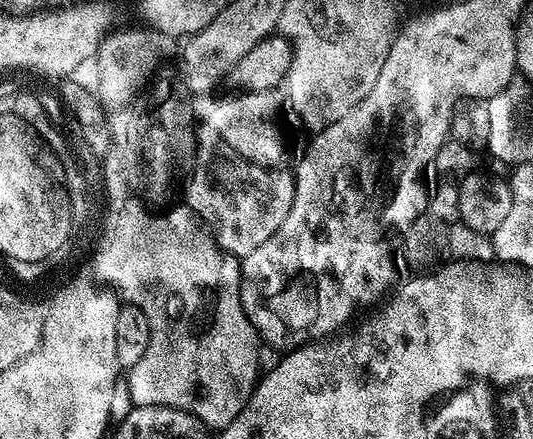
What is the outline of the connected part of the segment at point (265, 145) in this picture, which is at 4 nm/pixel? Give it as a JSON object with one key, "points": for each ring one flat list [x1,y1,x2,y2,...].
{"points":[[237,90,234,96,221,96,218,100,206,99,206,104,199,108,199,116,205,119,206,126,219,137,222,144,231,146,243,158,256,164,277,166,282,163,281,132,277,129,277,111,282,101,279,96,277,101,277,96,278,93,273,90]]}

